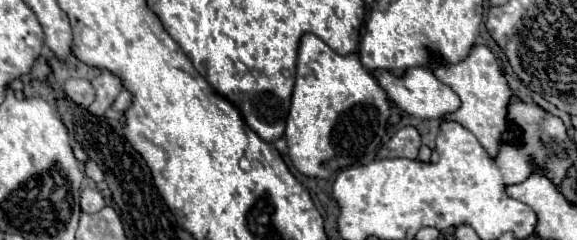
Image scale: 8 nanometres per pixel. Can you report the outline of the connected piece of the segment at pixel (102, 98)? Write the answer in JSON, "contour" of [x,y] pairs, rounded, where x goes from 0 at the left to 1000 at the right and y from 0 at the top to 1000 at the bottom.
{"contour":[[[184,288],[173,296],[173,313],[159,338],[159,354],[166,371],[166,421],[163,421],[163,438],[156,438],[153,463],[159,463],[163,479],[177,479],[198,429],[205,388],[215,371],[211,329]]]}

